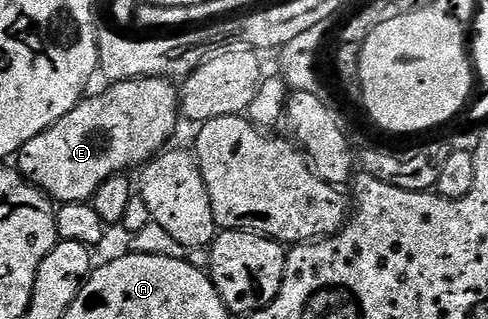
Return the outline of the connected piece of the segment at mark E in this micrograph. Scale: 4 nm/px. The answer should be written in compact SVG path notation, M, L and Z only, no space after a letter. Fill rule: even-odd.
M149 76L142 80L121 80L107 86L104 92L90 96L80 100L65 118L37 134L37 138L29 141L17 154L17 168L23 179L30 180L59 204L90 201L109 178L131 170L127 168L138 169L159 156L165 148L163 143L176 135L176 125L181 119L179 88L171 85L167 78Z

